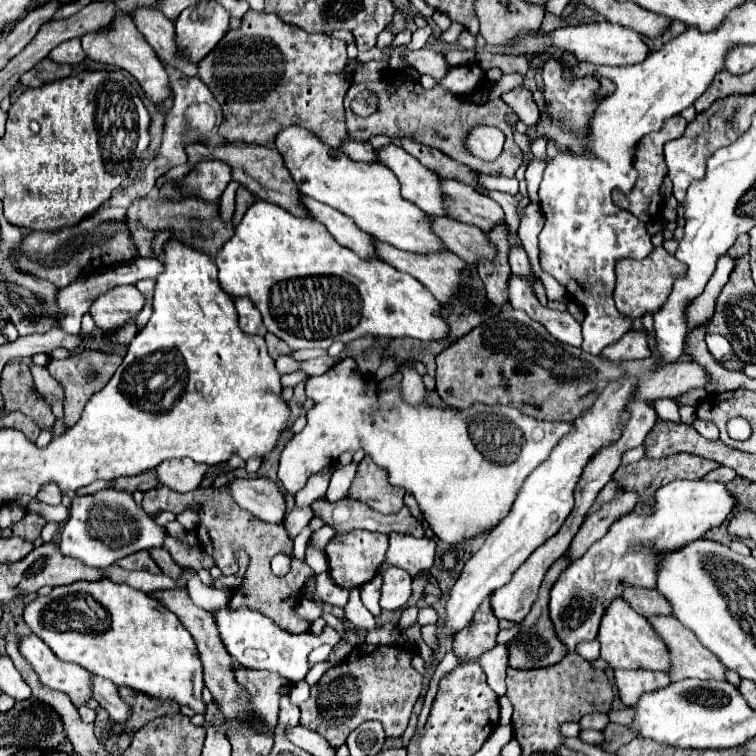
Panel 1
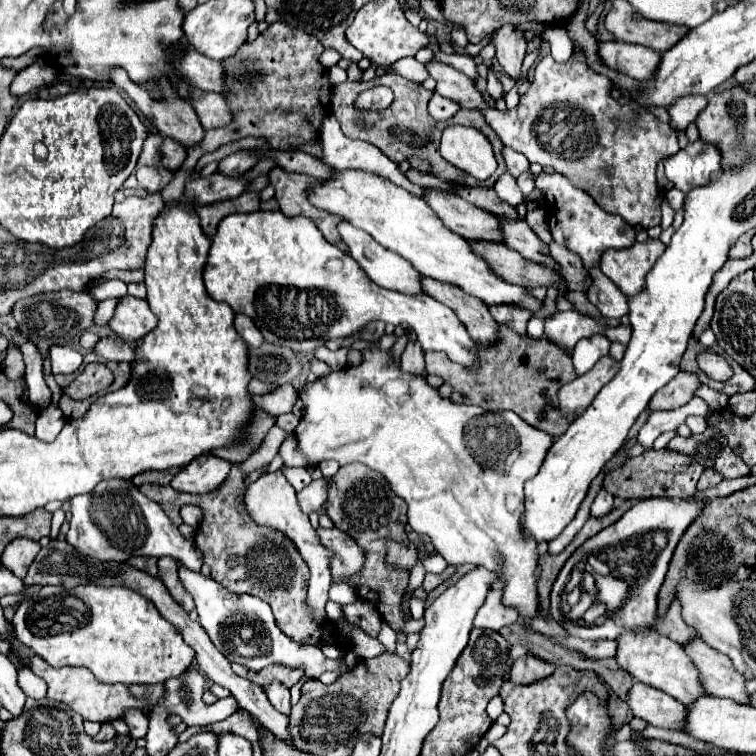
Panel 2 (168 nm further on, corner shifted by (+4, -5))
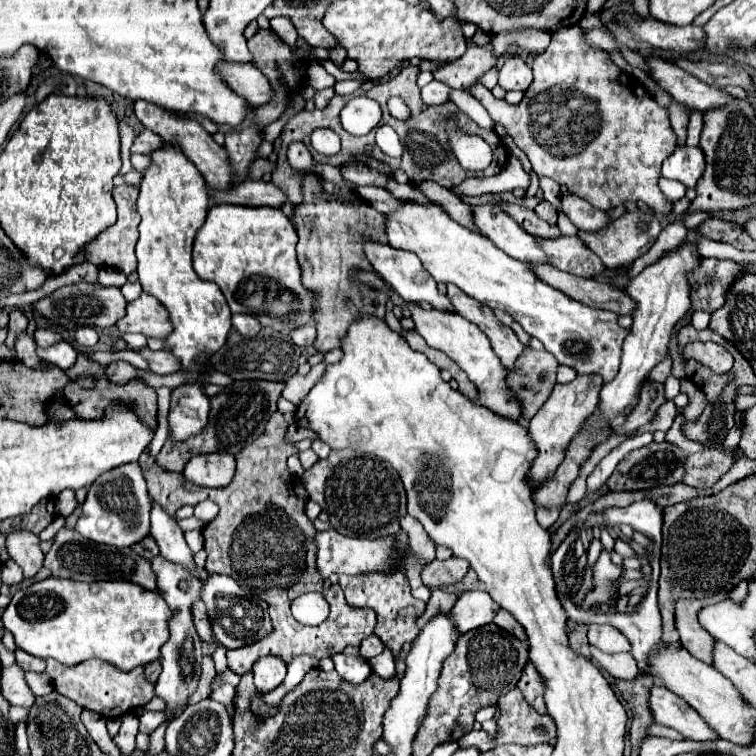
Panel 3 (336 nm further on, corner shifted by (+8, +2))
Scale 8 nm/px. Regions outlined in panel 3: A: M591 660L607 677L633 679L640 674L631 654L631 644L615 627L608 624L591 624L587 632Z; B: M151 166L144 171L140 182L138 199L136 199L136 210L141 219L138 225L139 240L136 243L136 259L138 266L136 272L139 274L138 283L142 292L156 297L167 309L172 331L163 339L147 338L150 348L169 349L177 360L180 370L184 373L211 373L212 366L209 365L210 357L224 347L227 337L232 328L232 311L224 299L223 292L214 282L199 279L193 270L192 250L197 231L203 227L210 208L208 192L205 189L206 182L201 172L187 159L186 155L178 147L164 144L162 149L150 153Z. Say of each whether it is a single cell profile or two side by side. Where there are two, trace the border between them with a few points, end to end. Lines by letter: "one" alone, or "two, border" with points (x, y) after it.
A: two, border (595, 647), (607, 653), (629, 652)
B: one

